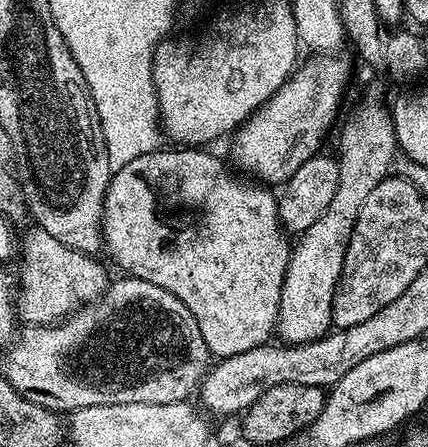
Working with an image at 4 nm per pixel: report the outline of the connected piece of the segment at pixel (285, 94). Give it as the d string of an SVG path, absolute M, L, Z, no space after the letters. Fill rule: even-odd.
M312 55L309 61L299 66L278 91L264 105L258 106L248 116L247 121L235 130L232 141L232 161L241 174L255 179L268 187L280 187L284 182L306 163L306 159L317 156L321 152L320 144L324 136L332 129L336 116L340 113L340 104L344 101L344 92L348 89L348 80L352 77L352 69L344 55Z

